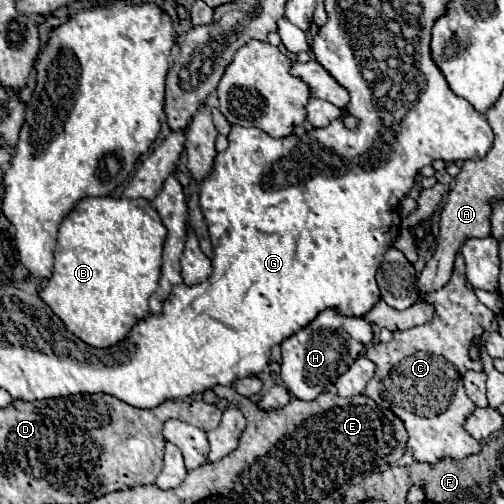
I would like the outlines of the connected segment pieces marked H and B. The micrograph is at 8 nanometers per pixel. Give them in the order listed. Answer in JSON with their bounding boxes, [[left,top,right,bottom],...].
[[280,310,372,402],[38,198,166,348]]

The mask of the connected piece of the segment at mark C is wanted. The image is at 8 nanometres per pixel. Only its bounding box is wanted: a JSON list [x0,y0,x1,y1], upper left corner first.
[364,254,494,462]

